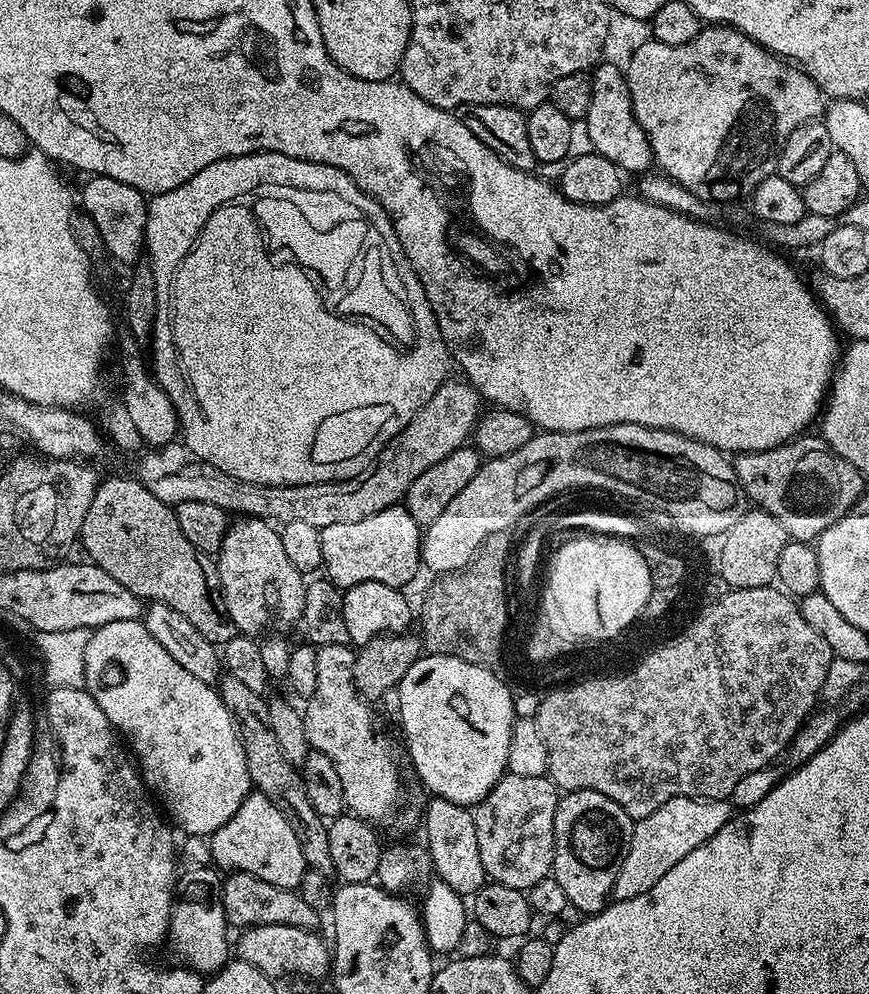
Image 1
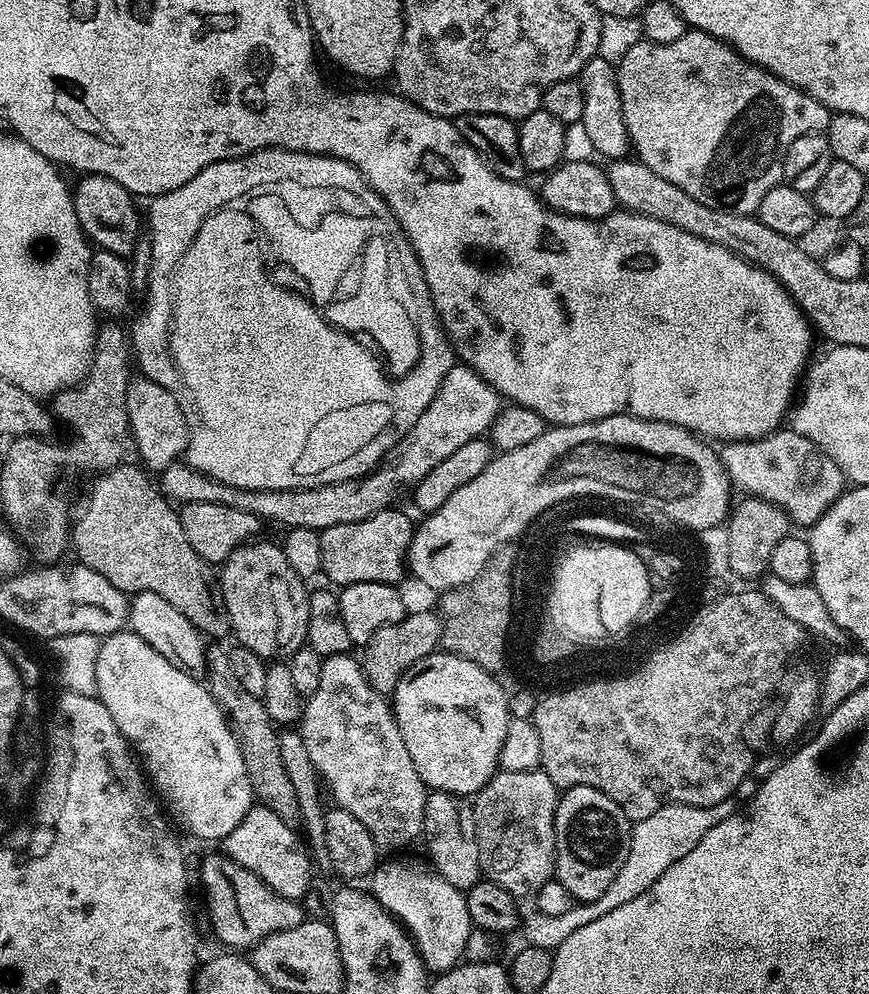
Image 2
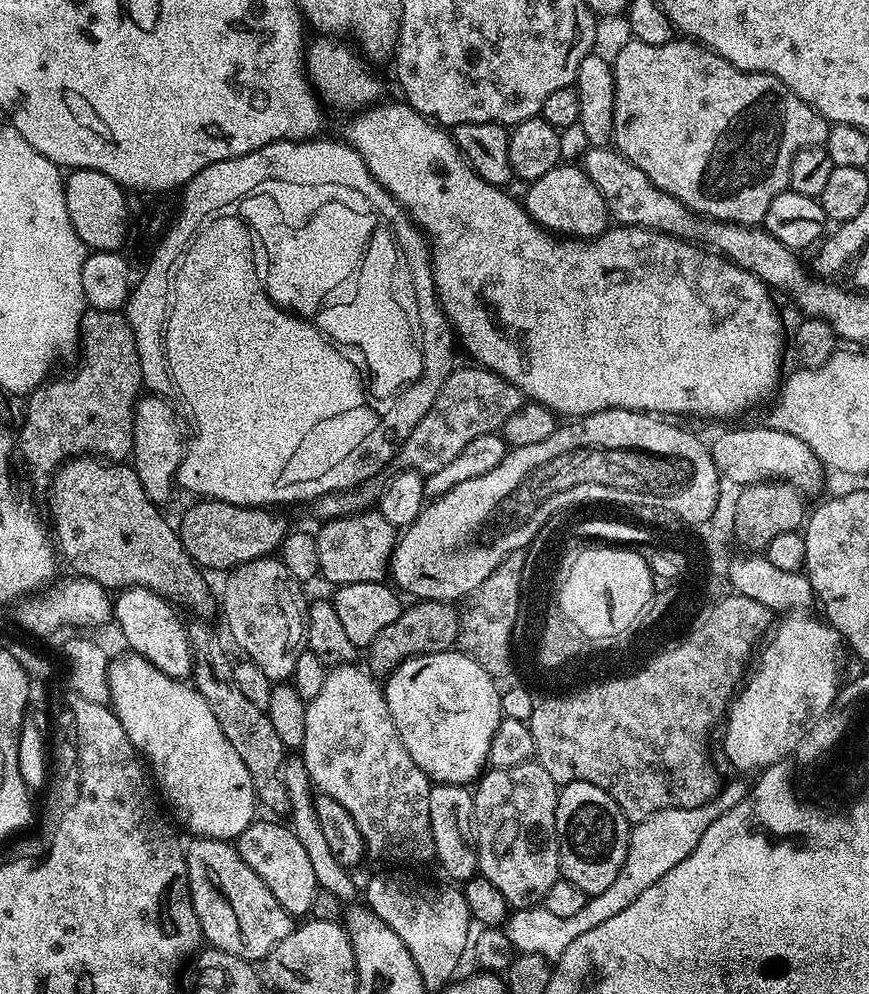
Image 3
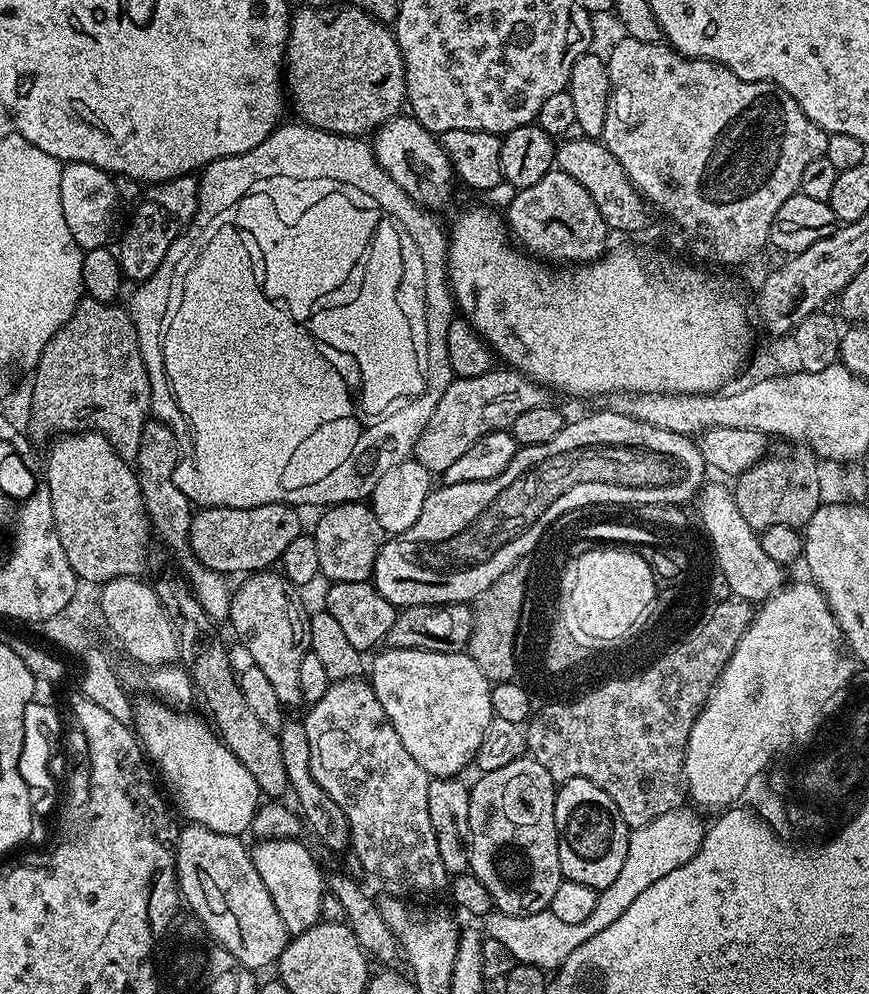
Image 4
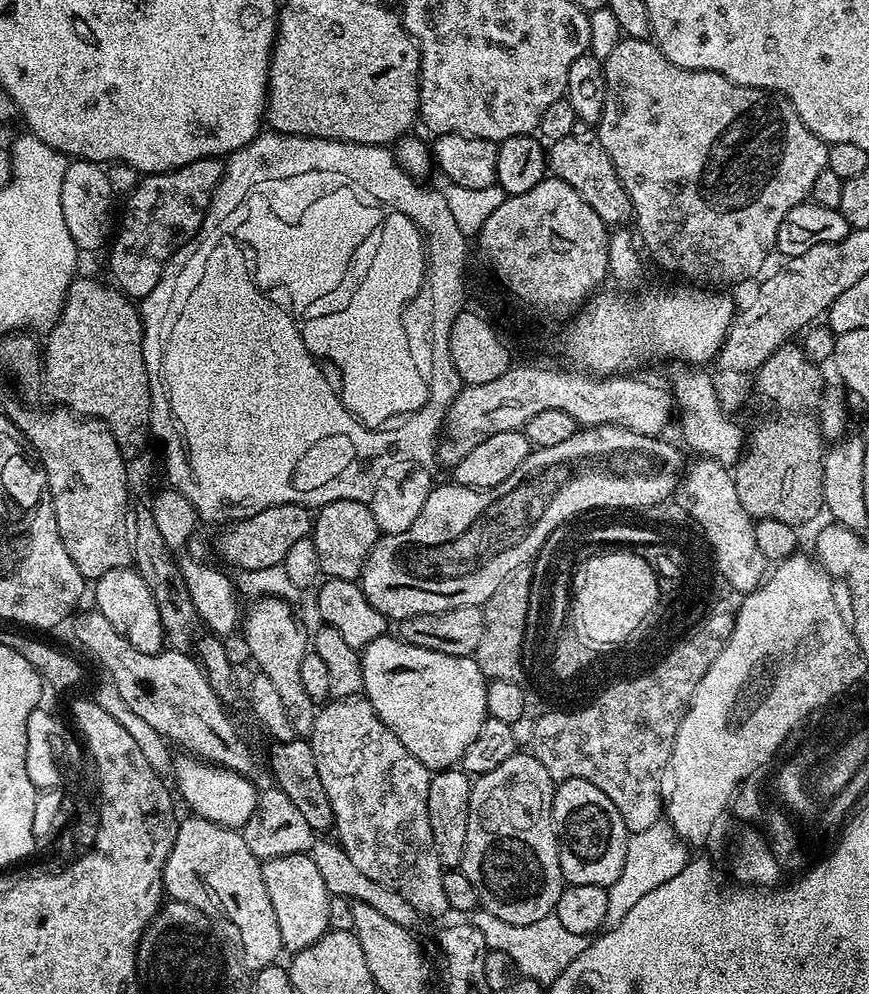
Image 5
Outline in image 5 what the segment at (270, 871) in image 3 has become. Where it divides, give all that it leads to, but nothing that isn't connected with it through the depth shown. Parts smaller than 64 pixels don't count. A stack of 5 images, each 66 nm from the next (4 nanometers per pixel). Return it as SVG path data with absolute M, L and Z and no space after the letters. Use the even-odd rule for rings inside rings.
M298 853L282 858L270 858L261 863L260 869L262 882L266 882L266 894L270 894L274 914L278 914L278 930L282 930L284 948L295 954L318 942L318 938L322 938L325 932L329 931L329 892L311 855Z

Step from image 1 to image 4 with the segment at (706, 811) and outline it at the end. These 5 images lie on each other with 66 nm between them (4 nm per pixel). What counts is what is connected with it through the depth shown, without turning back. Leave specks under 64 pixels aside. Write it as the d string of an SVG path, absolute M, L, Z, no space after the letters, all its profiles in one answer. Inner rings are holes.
M681 806L646 822L646 826L633 828L628 834L626 846L626 862L622 862L622 870L610 886L599 889L594 911L586 922L561 922L554 918L550 911L530 914L529 916L508 916L505 912L490 911L482 917L482 932L494 942L502 942L506 950L510 950L513 961L517 964L529 964L543 970L555 970L582 946L582 942L590 942L598 930L606 930L610 922L618 922L622 913L634 903L638 894L645 892L658 878L666 878L666 874L679 872L682 866L690 862L704 846L705 821L700 821L701 813L688 806Z

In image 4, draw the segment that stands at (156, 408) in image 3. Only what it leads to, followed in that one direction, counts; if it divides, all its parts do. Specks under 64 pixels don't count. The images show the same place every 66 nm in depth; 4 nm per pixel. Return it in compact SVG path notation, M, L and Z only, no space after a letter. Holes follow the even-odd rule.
M149 420L144 424L141 445L138 454L134 458L136 476L139 478L139 490L143 496L143 504L147 510L149 525L153 533L166 544L177 566L180 568L181 577L188 584L192 595L198 598L198 602L206 613L217 624L227 621L232 601L232 590L227 580L221 573L210 570L193 554L190 546L189 532L190 522L194 506L190 504L185 492L179 488L172 479L178 466L179 439L174 435L171 427L163 421Z

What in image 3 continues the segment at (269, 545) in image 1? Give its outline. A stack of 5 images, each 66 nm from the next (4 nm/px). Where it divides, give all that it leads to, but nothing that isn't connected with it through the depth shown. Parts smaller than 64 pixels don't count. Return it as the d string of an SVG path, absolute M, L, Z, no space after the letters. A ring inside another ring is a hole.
M264 556L231 569L222 596L222 616L232 640L271 682L291 681L298 654L306 644L306 599L301 581L295 580L278 558Z

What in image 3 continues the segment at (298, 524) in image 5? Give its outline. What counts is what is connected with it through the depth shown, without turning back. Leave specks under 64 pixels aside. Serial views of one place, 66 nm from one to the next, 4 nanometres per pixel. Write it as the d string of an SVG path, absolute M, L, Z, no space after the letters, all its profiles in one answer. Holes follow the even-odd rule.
M200 498L180 516L180 541L195 564L201 569L224 568L231 570L251 560L272 556L289 534L290 525L283 511L268 506L243 508L230 502Z

